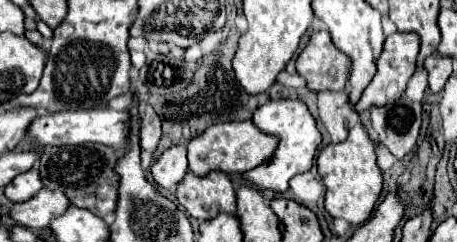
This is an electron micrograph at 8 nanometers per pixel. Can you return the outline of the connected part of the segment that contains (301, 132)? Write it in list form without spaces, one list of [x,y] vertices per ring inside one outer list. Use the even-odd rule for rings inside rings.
[[[278,99],[278,101],[268,101],[264,105],[260,105],[256,111],[254,111],[254,117],[252,117],[254,125],[260,127],[264,133],[270,133],[270,135],[278,135],[280,139],[280,145],[276,149],[276,153],[272,155],[272,159],[264,161],[260,167],[244,173],[244,177],[260,187],[260,189],[272,189],[276,193],[284,193],[288,189],[288,181],[298,175],[298,173],[306,173],[310,171],[312,163],[314,163],[314,155],[316,155],[316,149],[322,141],[322,135],[316,127],[316,121],[314,117],[310,115],[308,107],[300,101],[300,99]]]

